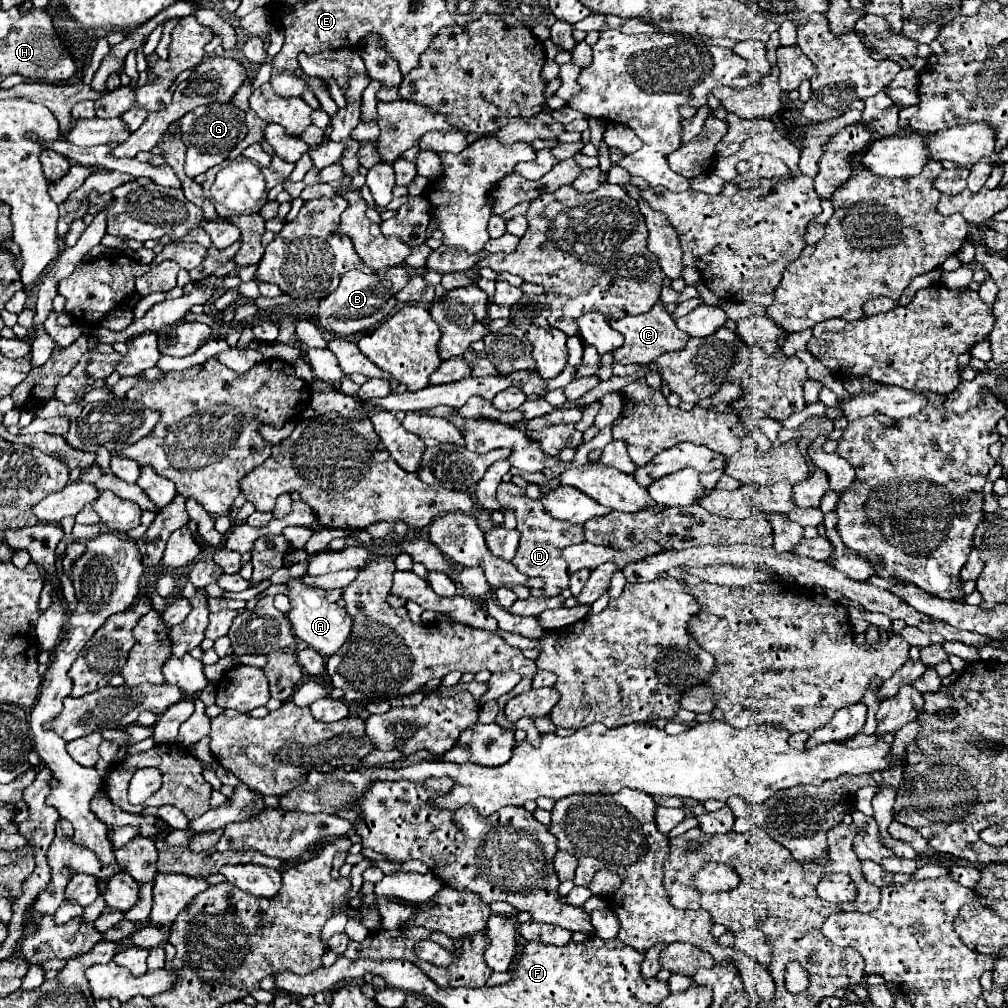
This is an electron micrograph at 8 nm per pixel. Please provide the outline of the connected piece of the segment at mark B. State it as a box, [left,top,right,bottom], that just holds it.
[317,267,409,337]

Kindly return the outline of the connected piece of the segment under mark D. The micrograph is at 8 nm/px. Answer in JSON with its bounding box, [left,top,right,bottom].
[497,483,583,597]

